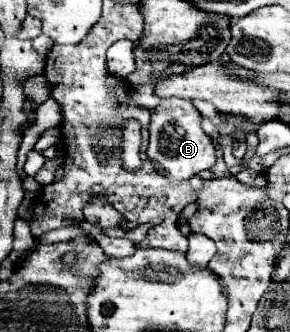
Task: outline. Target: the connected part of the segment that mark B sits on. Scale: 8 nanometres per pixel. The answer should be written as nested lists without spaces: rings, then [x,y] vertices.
[[[168,98],[168,100],[162,100],[152,110],[150,144],[148,144],[146,156],[152,160],[154,170],[166,176],[170,184],[180,184],[184,180],[190,180],[202,170],[210,170],[216,162],[216,154],[214,154],[216,146],[212,138],[202,130],[200,122],[202,122],[200,112],[188,100]]]

